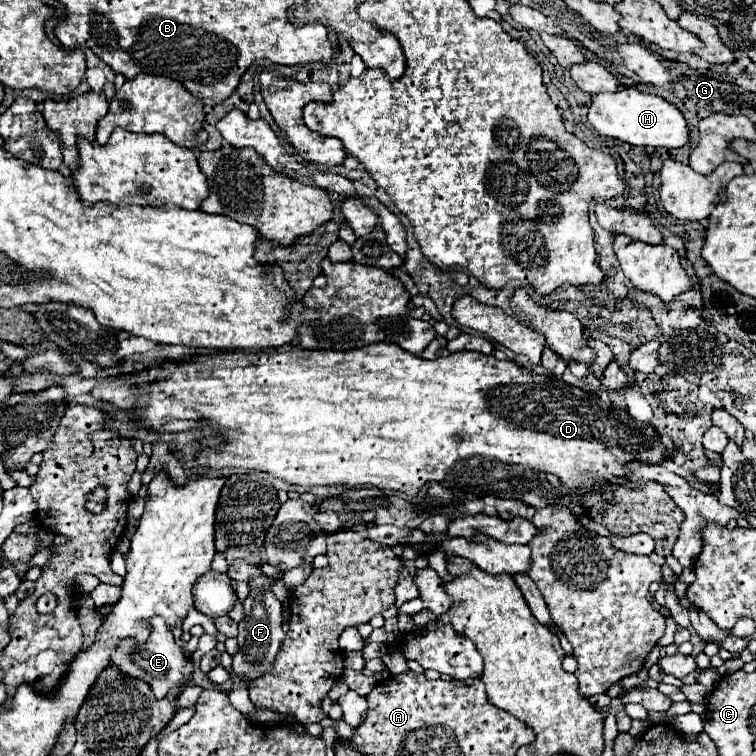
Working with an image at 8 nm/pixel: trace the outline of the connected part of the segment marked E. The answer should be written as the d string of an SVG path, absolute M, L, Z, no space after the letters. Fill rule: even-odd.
M151 619L151 635L147 639L147 643L143 645L133 645L131 641L125 641L123 645L119 645L119 649L111 655L111 659L115 659L113 663L127 675L145 681L155 699L165 699L165 695L171 689L179 689L185 691L185 687L193 685L193 661L183 653L183 649L175 643L171 631L167 629L163 619Z

